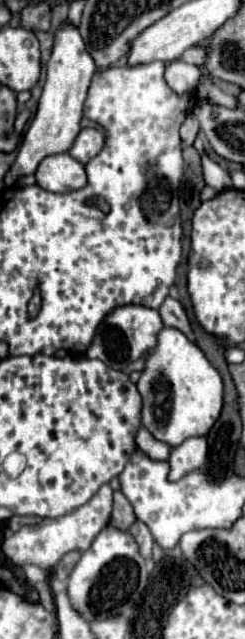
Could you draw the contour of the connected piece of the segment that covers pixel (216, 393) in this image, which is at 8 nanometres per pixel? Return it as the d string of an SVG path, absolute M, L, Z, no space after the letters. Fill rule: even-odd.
M164 328L158 334L158 344L150 350L138 380L138 390L142 394L144 428L172 448L188 438L208 434L222 410L222 378L218 370L194 342L174 328Z

